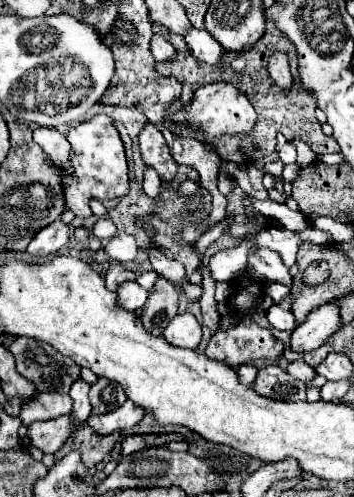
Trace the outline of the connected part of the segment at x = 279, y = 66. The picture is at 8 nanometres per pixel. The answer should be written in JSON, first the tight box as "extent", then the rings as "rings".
{"extent":[269,51,293,91],"rings":[[[279,51],[279,53],[271,55],[271,59],[269,59],[269,75],[285,91],[293,87],[293,75],[289,71],[289,59],[287,59],[285,53]]]}

